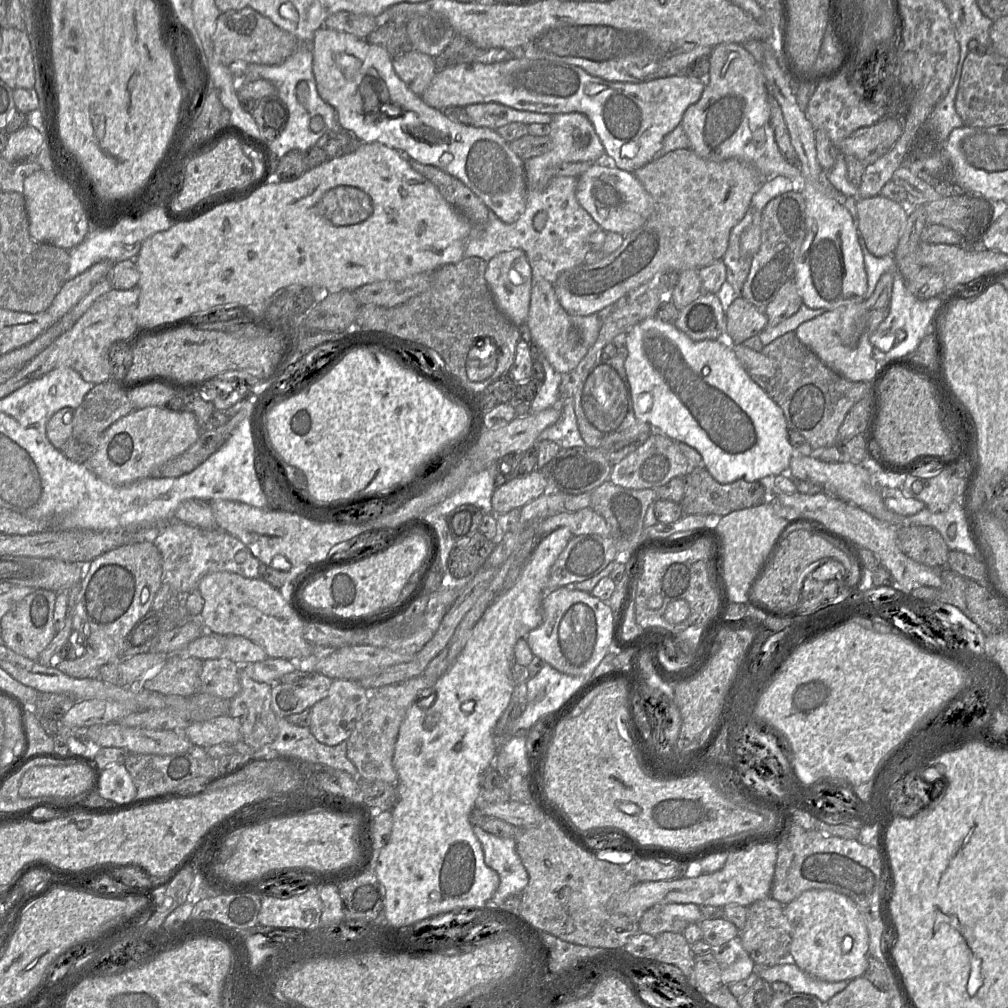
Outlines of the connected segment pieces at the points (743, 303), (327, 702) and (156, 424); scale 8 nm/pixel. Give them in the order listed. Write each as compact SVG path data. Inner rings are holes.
M741 296L735 298L725 310L726 341L730 345L742 344L746 339L759 335L768 320L763 309L749 303Z
M333 679L327 695L311 707L309 730L319 742L329 746L346 741L366 710L369 694L357 681Z
M159 406L134 409L100 435L99 447L86 465L107 484L128 485L151 477L154 469L184 453L197 441L200 434L198 420L188 410L172 411Z

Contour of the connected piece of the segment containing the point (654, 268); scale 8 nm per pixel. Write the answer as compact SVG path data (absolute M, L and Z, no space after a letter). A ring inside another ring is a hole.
M690 148L677 149L654 159L632 172L653 200L653 211L646 222L625 235L623 243L594 264L581 264L562 272L553 288L564 310L571 315L597 314L641 285L667 272L699 270L725 254L730 233L747 214L753 195L767 181L755 166L738 159L711 161L699 157Z

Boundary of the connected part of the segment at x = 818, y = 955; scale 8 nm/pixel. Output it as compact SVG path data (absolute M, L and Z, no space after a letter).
M810 889L783 906L791 928L789 959L799 969L827 982L851 981L864 975L868 931L861 912L849 897L828 889Z

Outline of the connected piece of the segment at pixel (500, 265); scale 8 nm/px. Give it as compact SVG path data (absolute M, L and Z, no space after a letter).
M513 249L495 255L487 262L485 278L498 308L514 325L524 325L529 312L532 289L532 267L524 251Z

